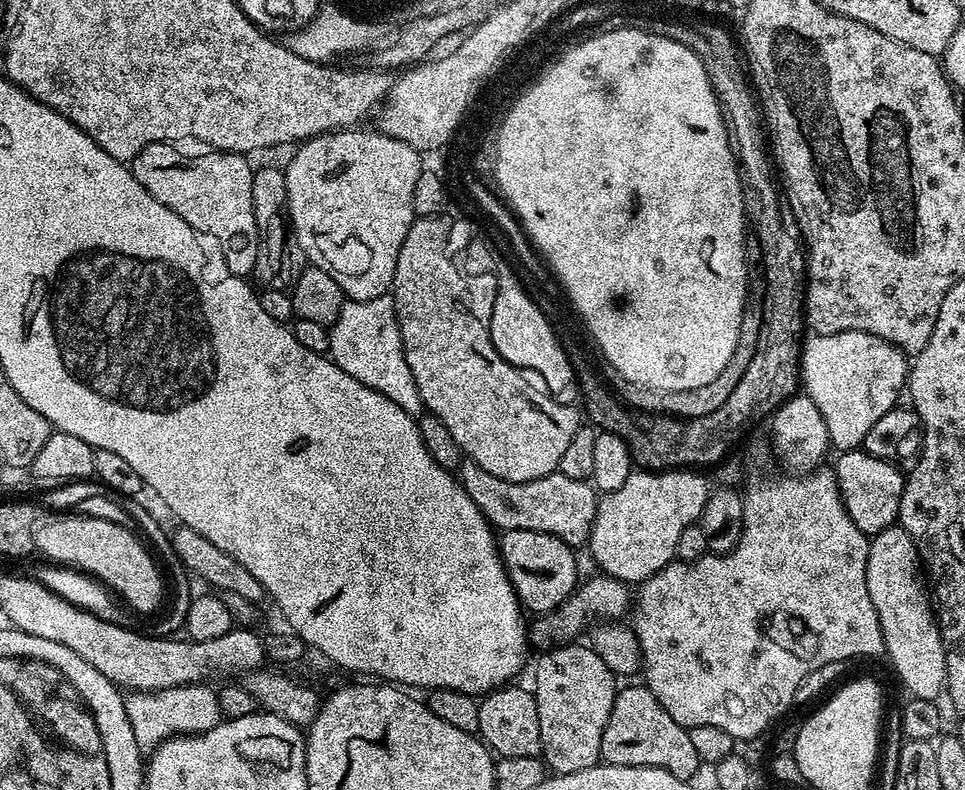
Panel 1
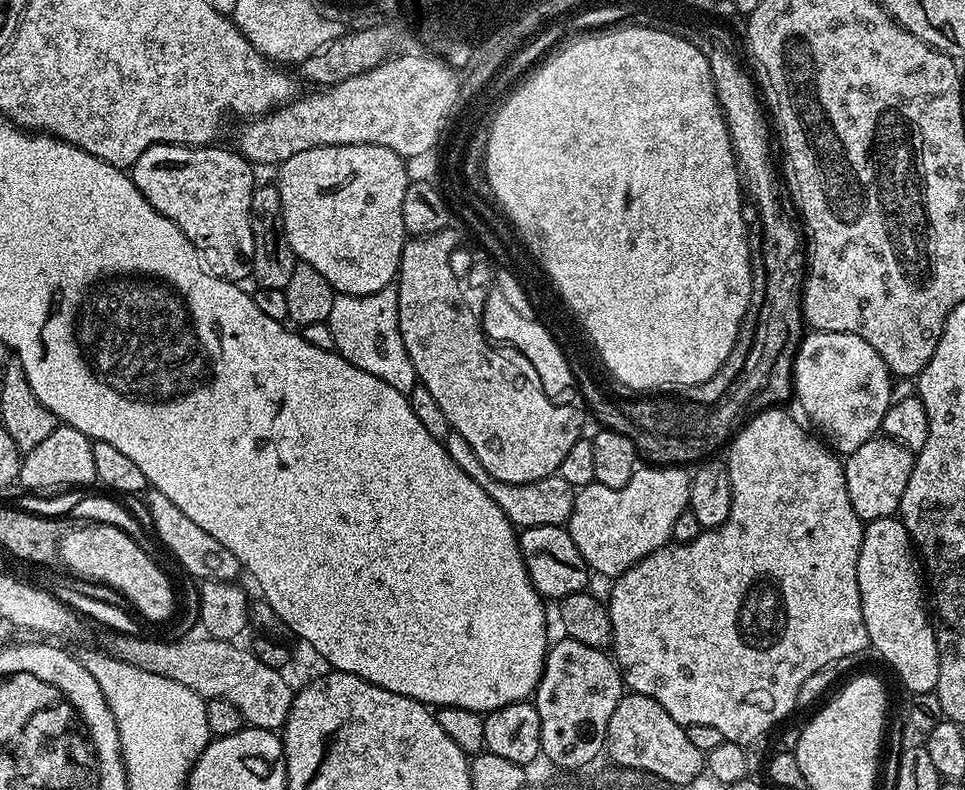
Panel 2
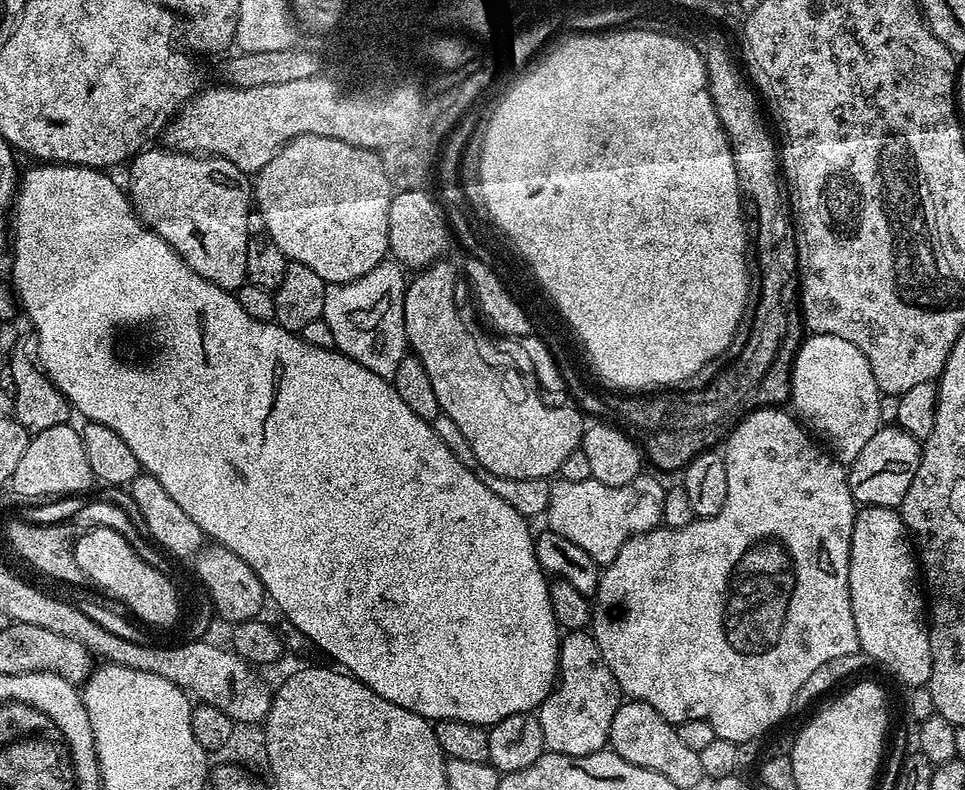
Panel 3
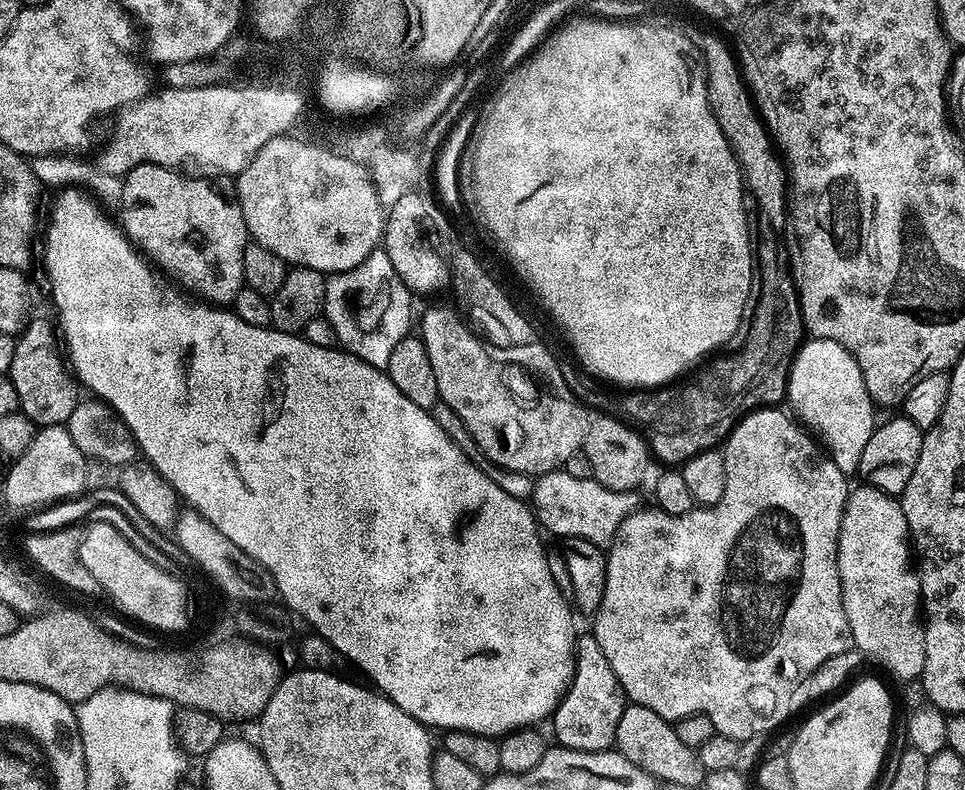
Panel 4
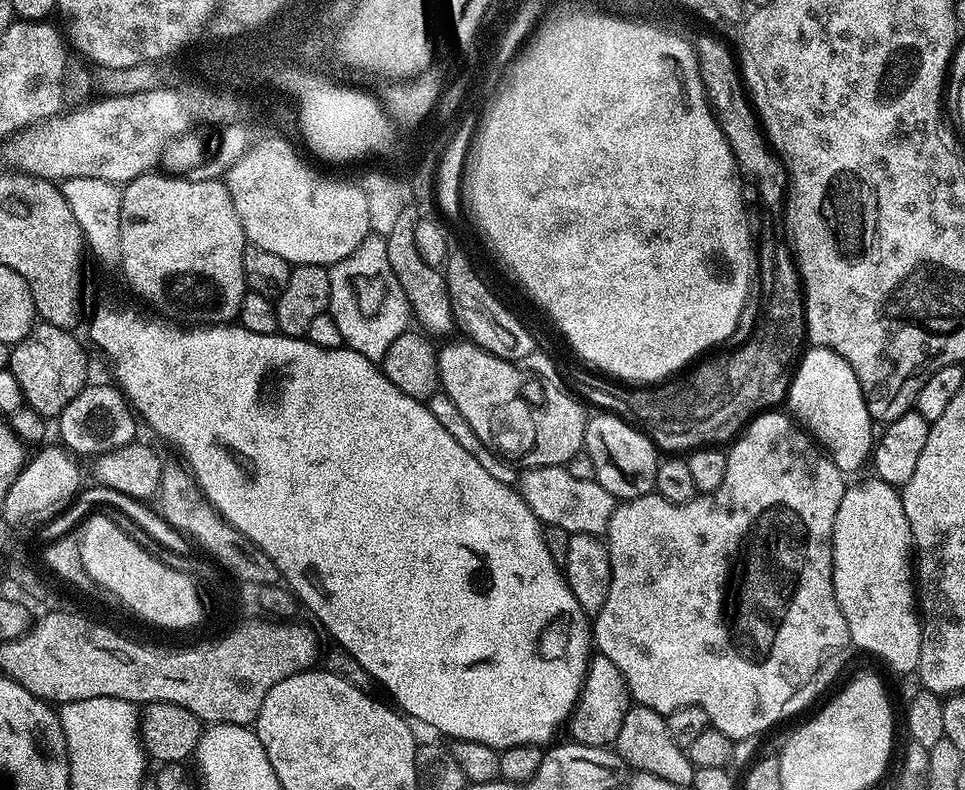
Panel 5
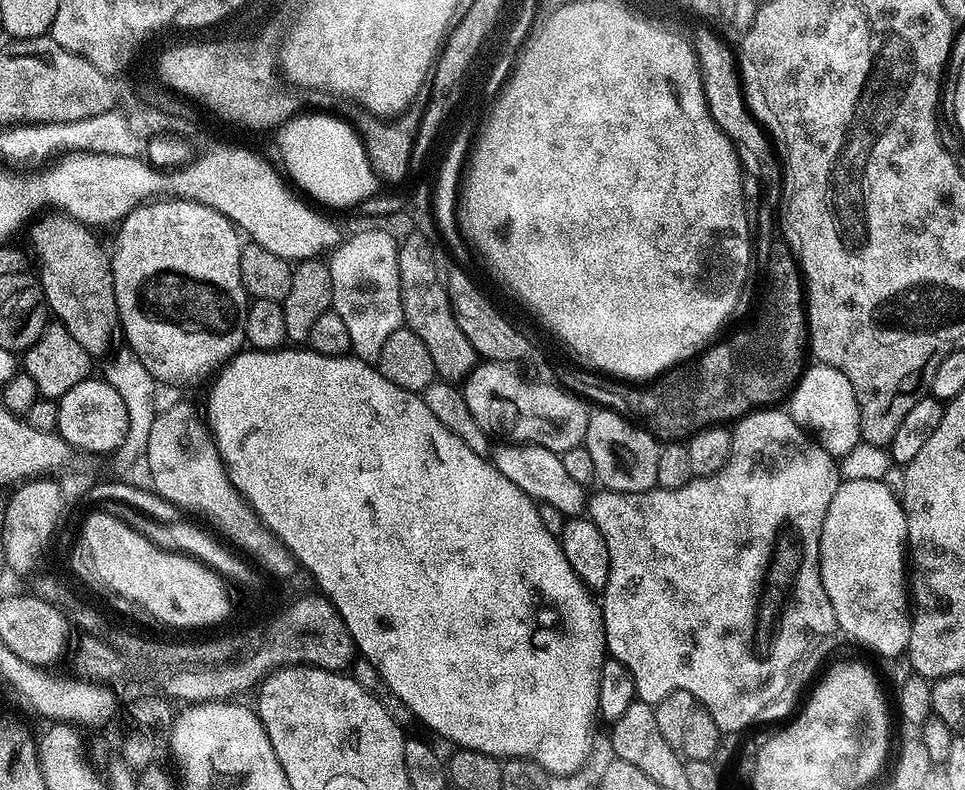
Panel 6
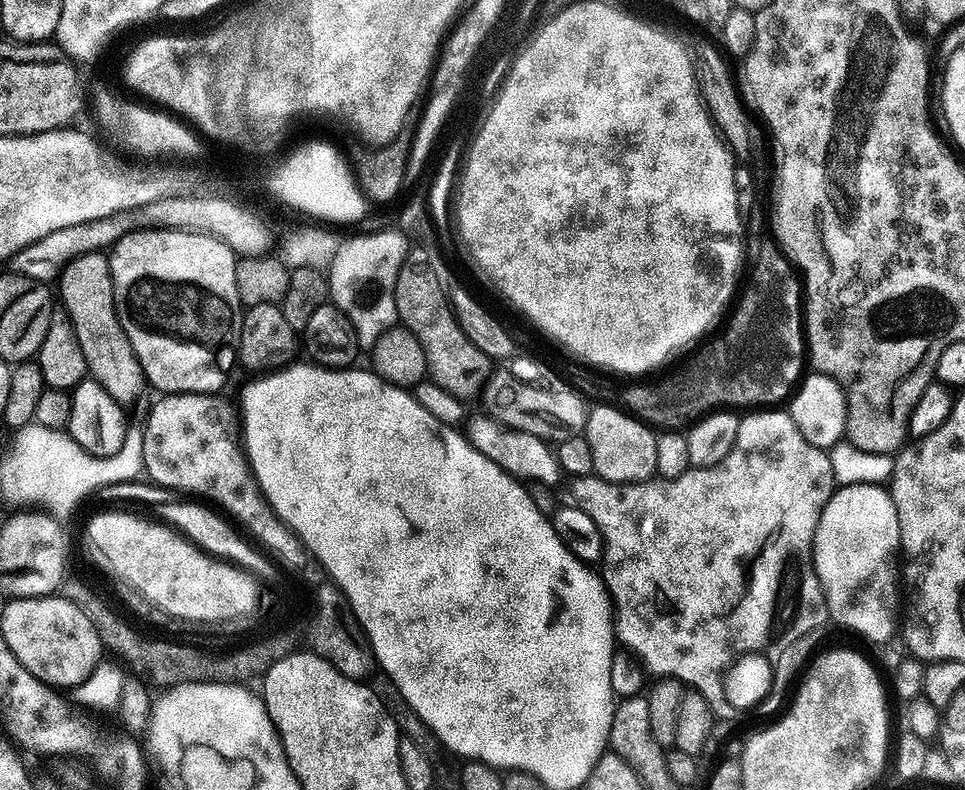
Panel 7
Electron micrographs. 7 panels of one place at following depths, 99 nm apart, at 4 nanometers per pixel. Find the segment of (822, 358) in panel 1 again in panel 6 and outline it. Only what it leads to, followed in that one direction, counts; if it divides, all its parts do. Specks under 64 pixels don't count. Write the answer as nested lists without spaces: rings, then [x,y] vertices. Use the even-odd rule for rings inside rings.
[[[819,362],[813,365],[813,368],[811,365],[801,375],[800,381],[792,389],[786,408],[792,421],[811,433],[830,455],[843,458],[862,442],[860,407],[856,401],[854,386],[850,386],[846,374],[842,374],[837,368]]]

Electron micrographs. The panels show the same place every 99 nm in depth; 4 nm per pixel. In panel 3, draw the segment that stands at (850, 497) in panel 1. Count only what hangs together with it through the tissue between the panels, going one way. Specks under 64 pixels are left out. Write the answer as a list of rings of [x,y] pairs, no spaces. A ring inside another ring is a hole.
[[[898,426],[891,427],[880,427],[848,468],[850,494],[857,505],[899,509],[906,490],[910,490],[910,482],[914,482],[914,474],[918,474],[921,441]]]

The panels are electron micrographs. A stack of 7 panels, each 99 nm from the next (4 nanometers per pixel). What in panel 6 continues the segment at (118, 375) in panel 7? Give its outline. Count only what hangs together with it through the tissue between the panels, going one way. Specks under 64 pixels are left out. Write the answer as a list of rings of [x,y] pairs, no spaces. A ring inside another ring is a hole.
[[[52,210],[47,214],[49,216],[42,217],[36,225],[31,225],[32,248],[36,251],[36,264],[40,267],[38,279],[40,289],[44,292],[44,302],[49,313],[78,341],[82,350],[86,350],[93,358],[103,357],[113,347],[112,331],[115,333],[118,328],[109,253],[100,249],[100,240],[92,233],[95,231],[89,225],[81,224],[72,216],[65,216],[60,210]]]

